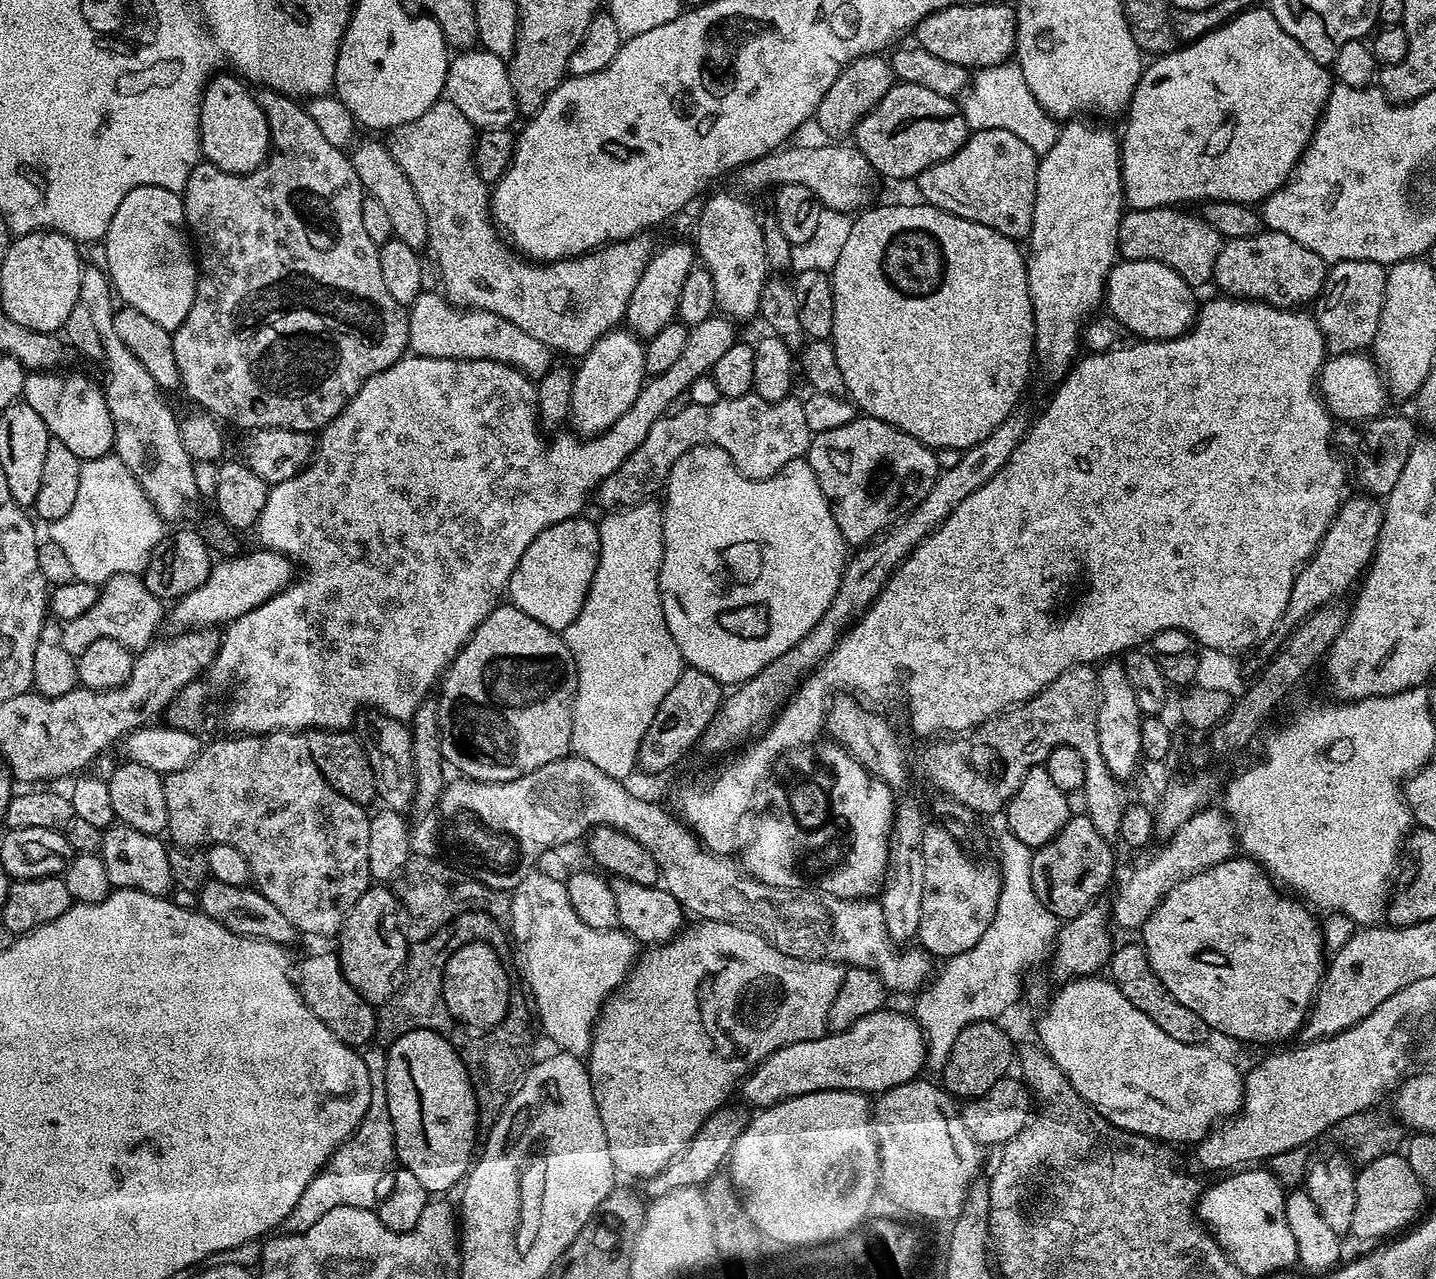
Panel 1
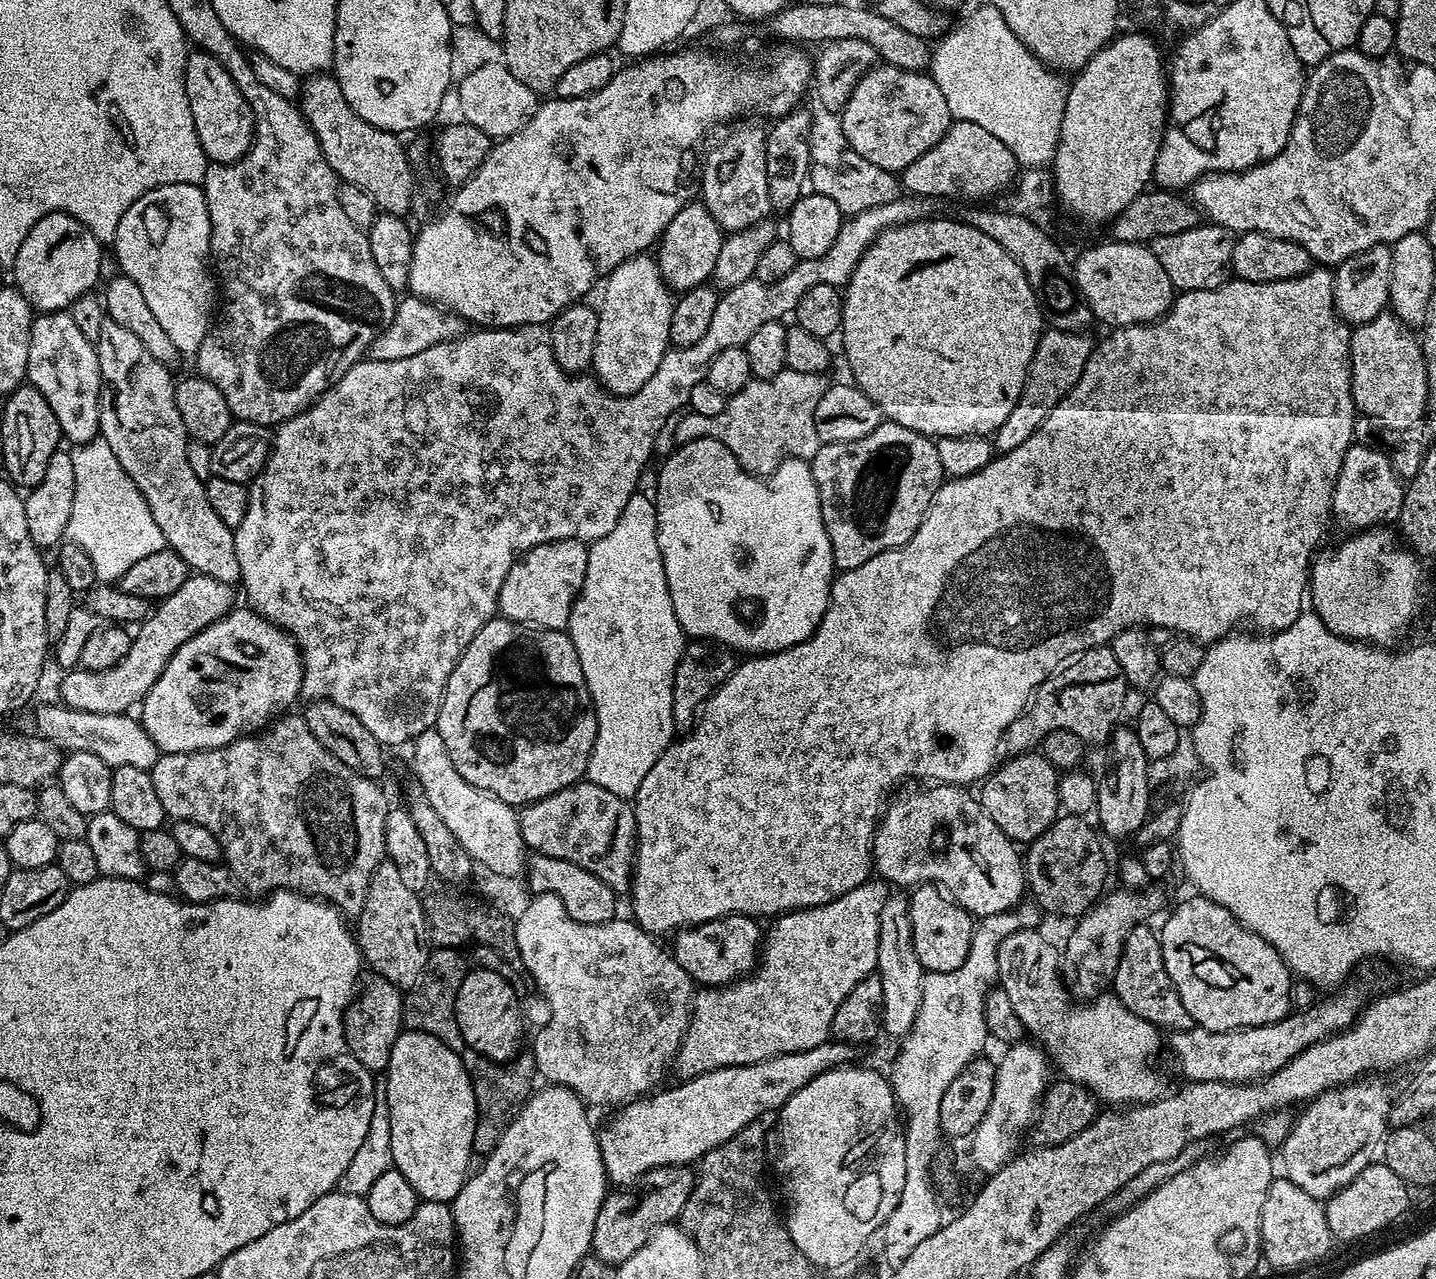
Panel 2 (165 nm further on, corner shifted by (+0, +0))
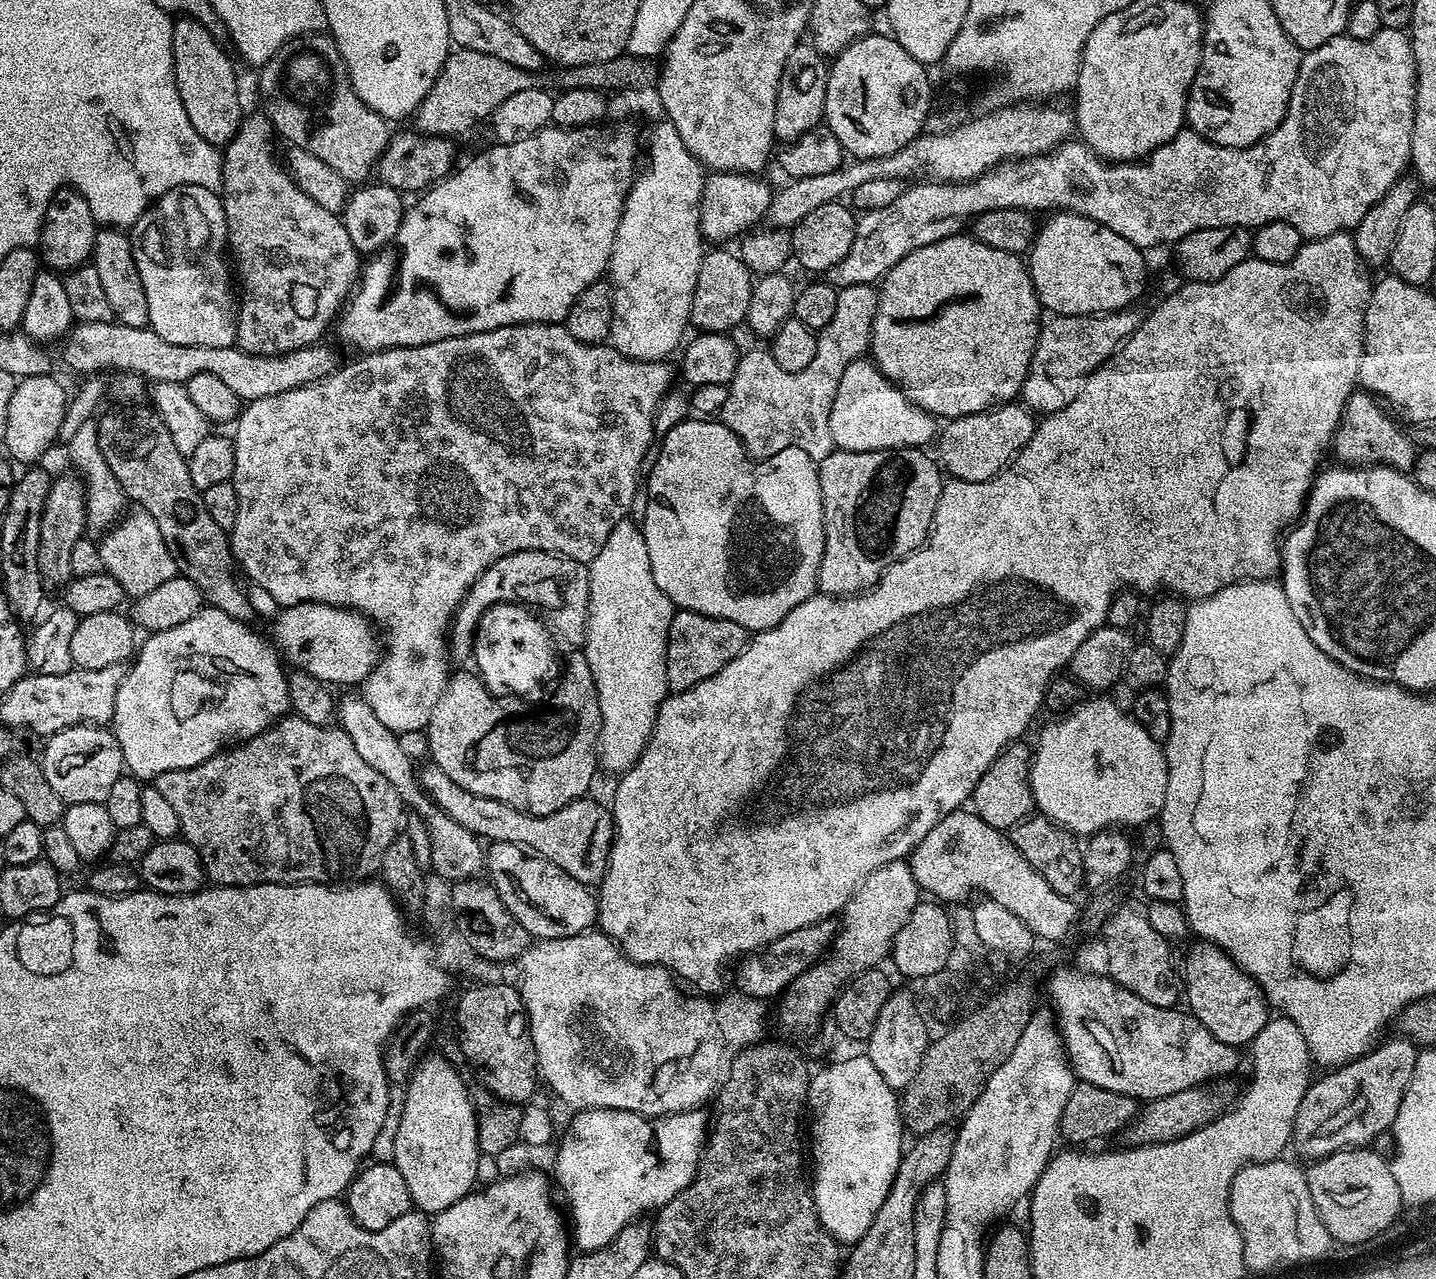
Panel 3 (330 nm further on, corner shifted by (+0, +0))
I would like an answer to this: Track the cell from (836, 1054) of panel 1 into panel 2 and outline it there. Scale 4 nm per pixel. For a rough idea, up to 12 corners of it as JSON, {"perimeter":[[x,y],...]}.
{"perimeter":[[851,1044],[715,1068],[625,1103],[598,1132],[628,1186],[691,1165]]}

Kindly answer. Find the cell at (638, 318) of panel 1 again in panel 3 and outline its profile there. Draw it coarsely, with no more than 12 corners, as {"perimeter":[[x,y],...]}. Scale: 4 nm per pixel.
{"perimeter":[[711,173],[705,241],[735,241],[767,217],[774,192],[749,173]]}

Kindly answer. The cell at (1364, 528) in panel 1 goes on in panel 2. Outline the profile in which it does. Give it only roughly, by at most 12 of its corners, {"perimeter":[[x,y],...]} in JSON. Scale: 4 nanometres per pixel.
{"perimeter":[[1353,443],[1332,516],[1352,528],[1399,521],[1405,487],[1387,451]]}

